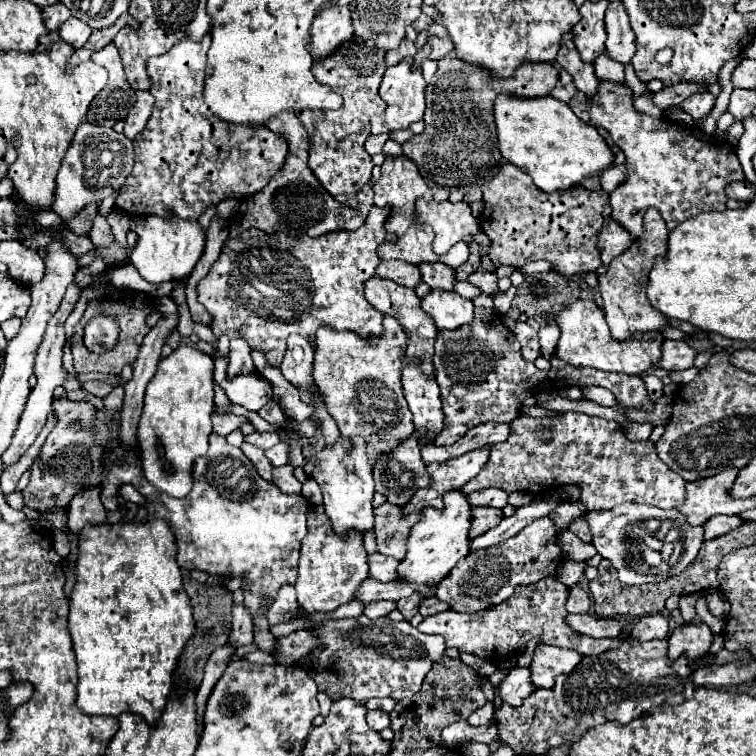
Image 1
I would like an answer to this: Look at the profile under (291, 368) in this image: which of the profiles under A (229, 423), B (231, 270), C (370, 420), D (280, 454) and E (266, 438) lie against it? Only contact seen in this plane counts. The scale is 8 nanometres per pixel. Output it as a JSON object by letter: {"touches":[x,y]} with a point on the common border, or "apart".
{"A":"apart","B":{"touches":[286,343]},"C":{"touches":[312,366]},"D":"apart","E":"apart"}

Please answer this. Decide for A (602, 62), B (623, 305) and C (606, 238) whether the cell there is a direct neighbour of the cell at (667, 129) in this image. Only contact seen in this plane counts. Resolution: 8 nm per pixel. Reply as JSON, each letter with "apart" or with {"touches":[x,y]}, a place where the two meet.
{"A":{"touches":[612,81]},"B":{"touches":[659,215]},"C":{"touches":[622,226]}}

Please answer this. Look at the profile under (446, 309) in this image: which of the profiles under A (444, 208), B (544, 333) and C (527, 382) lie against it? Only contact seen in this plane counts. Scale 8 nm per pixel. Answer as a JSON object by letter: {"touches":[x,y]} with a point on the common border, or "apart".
{"A":"apart","B":"apart","C":{"touches":[462,325]}}

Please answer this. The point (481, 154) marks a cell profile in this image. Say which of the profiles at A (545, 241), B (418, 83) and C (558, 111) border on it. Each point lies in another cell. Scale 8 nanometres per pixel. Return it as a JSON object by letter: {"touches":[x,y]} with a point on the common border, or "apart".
{"A":{"touches":[493,174]},"B":{"touches":[424,101]},"C":{"touches":[495,122]}}

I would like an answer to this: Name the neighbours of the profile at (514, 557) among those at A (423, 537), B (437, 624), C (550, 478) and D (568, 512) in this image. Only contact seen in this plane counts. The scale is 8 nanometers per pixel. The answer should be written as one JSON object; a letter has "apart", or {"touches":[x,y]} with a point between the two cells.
{"A":{"touches":[453,567]},"B":{"touches":[502,601]},"C":"apart","D":{"touches":[554,523]}}

